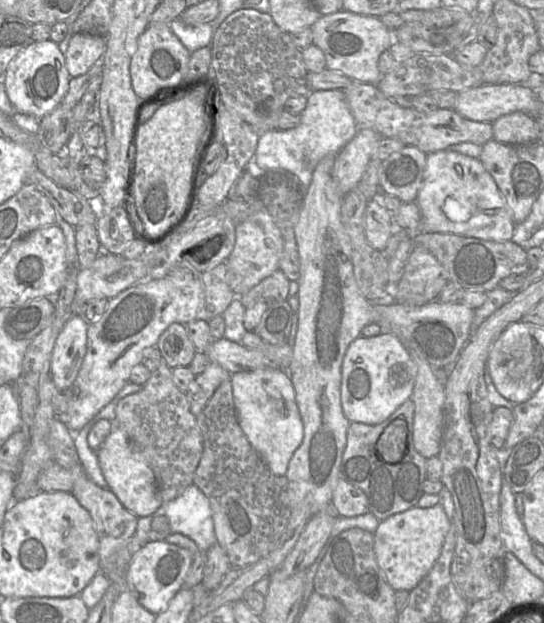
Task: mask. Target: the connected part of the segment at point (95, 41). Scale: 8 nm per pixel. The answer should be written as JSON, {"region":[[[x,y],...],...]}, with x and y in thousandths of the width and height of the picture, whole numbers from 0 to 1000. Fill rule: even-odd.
{"region":[[[138,53],[119,85],[119,101],[131,125],[156,119],[189,91],[195,63],[184,56]]]}

